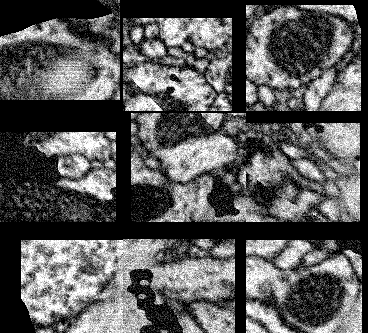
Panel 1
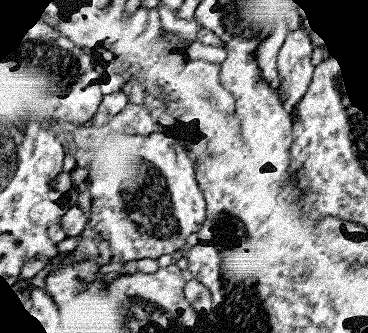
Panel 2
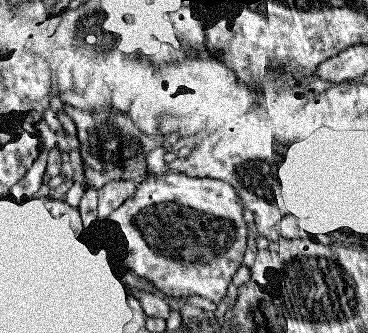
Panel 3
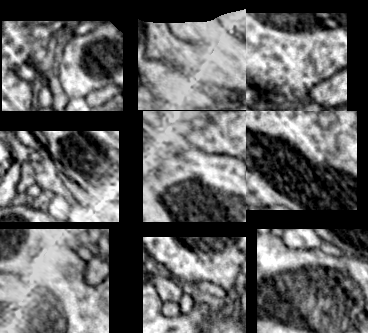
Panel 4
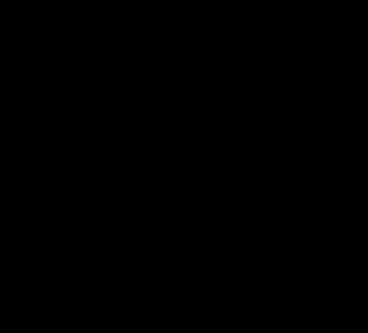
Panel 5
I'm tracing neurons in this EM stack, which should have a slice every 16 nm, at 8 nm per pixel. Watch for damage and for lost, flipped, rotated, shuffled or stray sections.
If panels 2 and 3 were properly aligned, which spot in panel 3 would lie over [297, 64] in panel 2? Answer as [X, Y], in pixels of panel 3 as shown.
[172, 17]

